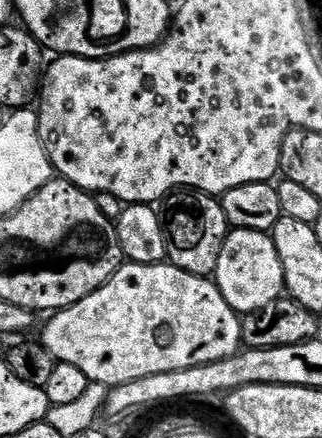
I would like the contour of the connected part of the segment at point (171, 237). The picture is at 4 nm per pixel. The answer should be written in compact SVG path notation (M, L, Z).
M175 192L166 199L167 214L162 215L167 235L166 261L190 274L214 275L217 256L225 244L229 227L218 197L198 192Z

